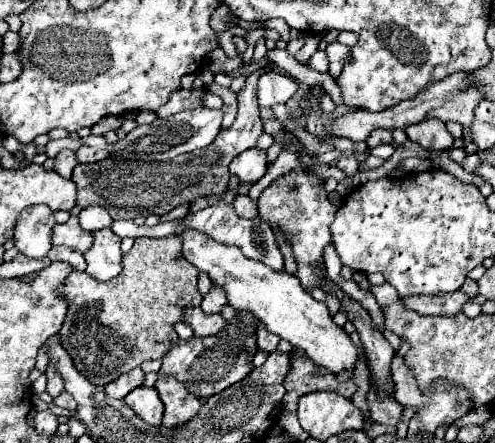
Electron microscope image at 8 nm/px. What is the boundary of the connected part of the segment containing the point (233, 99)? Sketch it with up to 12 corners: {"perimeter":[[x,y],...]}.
{"perimeter":[[215,82],[207,90],[222,98],[223,128],[230,127],[237,113],[237,94]]}

